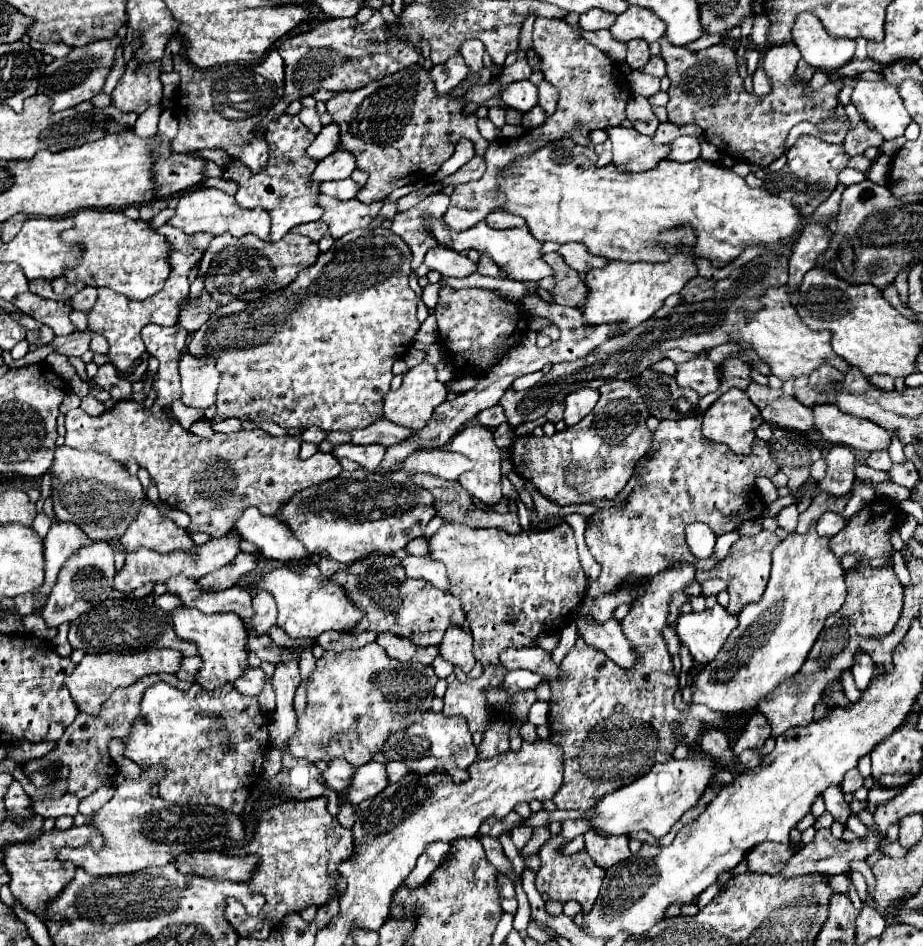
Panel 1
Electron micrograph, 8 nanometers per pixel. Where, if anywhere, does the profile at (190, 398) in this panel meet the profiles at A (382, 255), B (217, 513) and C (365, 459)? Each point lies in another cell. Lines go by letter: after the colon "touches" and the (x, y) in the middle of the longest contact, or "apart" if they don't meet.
A: touches (215, 366)
B: touches (179, 375)
C: apart

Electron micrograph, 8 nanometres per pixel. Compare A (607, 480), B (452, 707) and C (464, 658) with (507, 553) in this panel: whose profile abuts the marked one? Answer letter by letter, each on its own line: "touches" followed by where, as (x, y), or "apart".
A: apart
B: touches (488, 683)
C: touches (472, 647)

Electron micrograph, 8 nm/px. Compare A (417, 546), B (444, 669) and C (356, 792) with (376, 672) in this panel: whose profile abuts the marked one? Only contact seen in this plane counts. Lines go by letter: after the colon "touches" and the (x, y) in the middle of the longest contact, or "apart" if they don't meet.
A: apart
B: touches (433, 671)
C: touches (365, 763)

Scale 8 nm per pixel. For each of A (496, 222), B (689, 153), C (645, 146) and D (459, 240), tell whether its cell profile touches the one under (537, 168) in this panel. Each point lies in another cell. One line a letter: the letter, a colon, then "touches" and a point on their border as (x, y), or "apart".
A: touches (514, 214)
B: touches (682, 162)
C: touches (636, 171)
D: touches (532, 234)

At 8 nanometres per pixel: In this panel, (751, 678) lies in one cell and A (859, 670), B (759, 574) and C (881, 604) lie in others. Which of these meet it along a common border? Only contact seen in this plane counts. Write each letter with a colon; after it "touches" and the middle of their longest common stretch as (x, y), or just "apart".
A: apart
B: touches (766, 584)
C: touches (812, 646)

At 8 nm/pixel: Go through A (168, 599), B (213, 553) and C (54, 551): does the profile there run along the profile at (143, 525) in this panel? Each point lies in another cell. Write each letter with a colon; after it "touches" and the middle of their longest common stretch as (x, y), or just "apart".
A: apart
B: touches (161, 552)
C: apart

